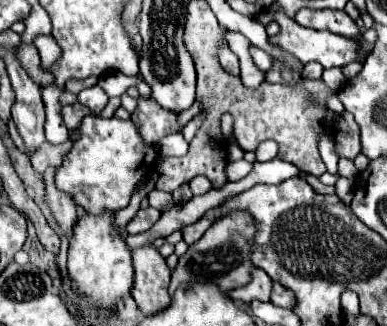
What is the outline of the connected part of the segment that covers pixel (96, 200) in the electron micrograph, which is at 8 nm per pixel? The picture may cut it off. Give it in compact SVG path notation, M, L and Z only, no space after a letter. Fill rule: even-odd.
M88 115L80 125L80 139L74 141L72 151L64 157L64 163L56 173L56 185L94 215L102 213L104 209L124 209L130 203L138 183L148 175L148 153L150 145L144 143L130 119L122 121L118 117L104 119L98 115Z

